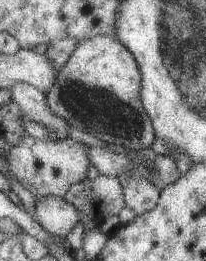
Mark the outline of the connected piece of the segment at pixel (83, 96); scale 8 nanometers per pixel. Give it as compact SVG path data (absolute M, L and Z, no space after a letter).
M115 35L81 40L69 60L59 69L53 87L45 93L50 113L97 139L137 152L152 148L156 134L140 101L142 74L135 57Z

